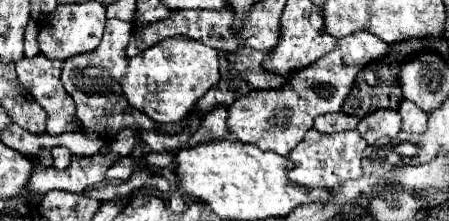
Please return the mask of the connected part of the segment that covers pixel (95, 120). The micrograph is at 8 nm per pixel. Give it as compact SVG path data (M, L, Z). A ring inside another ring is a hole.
M110 19L110 21L106 21L102 43L92 53L74 55L74 57L64 61L60 81L62 81L64 89L68 91L68 95L76 103L76 117L82 121L84 127L96 131L104 141L112 141L118 131L134 125L140 129L140 139L152 151L162 151L162 149L186 143L196 133L196 129L200 127L202 117L190 113L188 125L178 135L164 135L164 133L156 131L156 123L152 123L152 119L140 115L140 111L136 111L134 107L128 107L128 101L122 95L120 79L128 67L126 47L128 47L130 37L132 37L132 23L120 21L120 19Z

